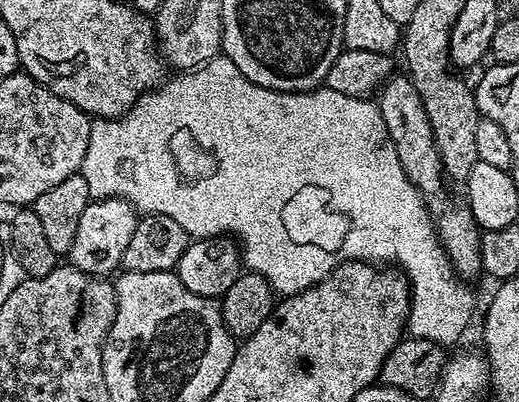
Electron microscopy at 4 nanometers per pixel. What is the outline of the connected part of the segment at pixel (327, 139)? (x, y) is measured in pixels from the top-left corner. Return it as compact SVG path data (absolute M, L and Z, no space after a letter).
M224 56L212 58L205 66L198 66L192 72L181 72L173 77L177 78L170 82L169 79L162 81L160 86L146 90L145 95L121 118L99 118L92 123L91 136L87 140L87 154L83 156L79 171L83 180L87 180L90 199L122 198L142 215L171 216L171 220L180 224L193 240L232 236L239 243L244 269L263 276L263 280L271 284L273 293L277 296L298 294L311 288L344 262L395 264L396 269L409 282L408 333L419 340L431 340L446 348L452 347L452 342L460 340L465 325L473 318L473 290L469 287L472 285L466 284L453 273L453 266L433 228L428 205L403 172L399 156L395 152L395 144L389 138L389 129L387 124L383 124L381 108L376 101L343 96L343 92L328 88L303 92L279 92L263 88L247 80L247 76L243 76L243 72L239 72L239 68L235 68L235 64L231 64L231 60Z

